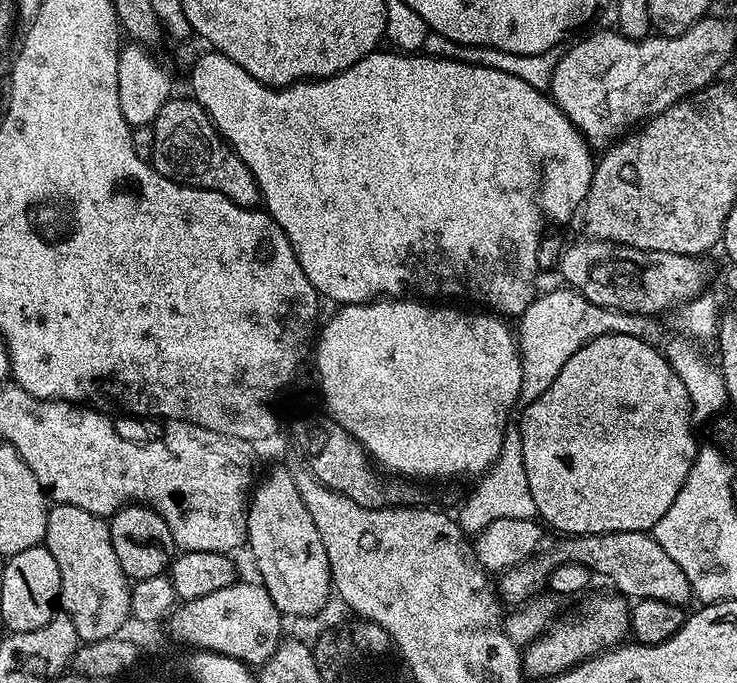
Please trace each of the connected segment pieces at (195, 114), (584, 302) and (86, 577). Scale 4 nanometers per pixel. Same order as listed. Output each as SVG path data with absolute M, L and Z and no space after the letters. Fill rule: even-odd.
M169 98L151 123L154 130L154 150L150 161L152 169L176 184L208 188L212 192L222 193L238 206L255 209L261 199L254 174L250 174L242 158L238 158L235 150L213 126L208 111L195 98L176 99Z
M559 286L553 292L541 291L530 307L518 320L518 343L522 362L521 397L531 402L558 378L558 370L594 338L606 334L630 334L643 337L649 321L643 316L630 316L627 312L618 312L615 308L603 308L584 297L583 291L571 286Z
M53 503L46 518L46 538L43 547L54 554L60 575L59 607L63 615L74 622L78 638L93 644L117 635L120 627L130 620L130 594L132 589L128 575L114 554L114 542L110 538L109 521L102 516L82 510L82 506Z

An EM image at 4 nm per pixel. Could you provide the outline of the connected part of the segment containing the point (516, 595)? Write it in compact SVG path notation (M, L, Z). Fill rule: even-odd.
M603 532L602 534L590 534L589 536L568 536L560 538L553 548L545 547L536 553L531 560L523 560L518 566L507 568L506 571L499 573L500 588L498 584L498 595L505 605L519 606L532 599L547 585L548 576L558 566L570 562L584 564L597 577L605 576L612 580L612 584L617 593L625 598L635 598L636 600L662 600L671 604L687 605L687 600L693 599L693 593L690 582L682 568L666 554L655 540L652 534L648 532Z

